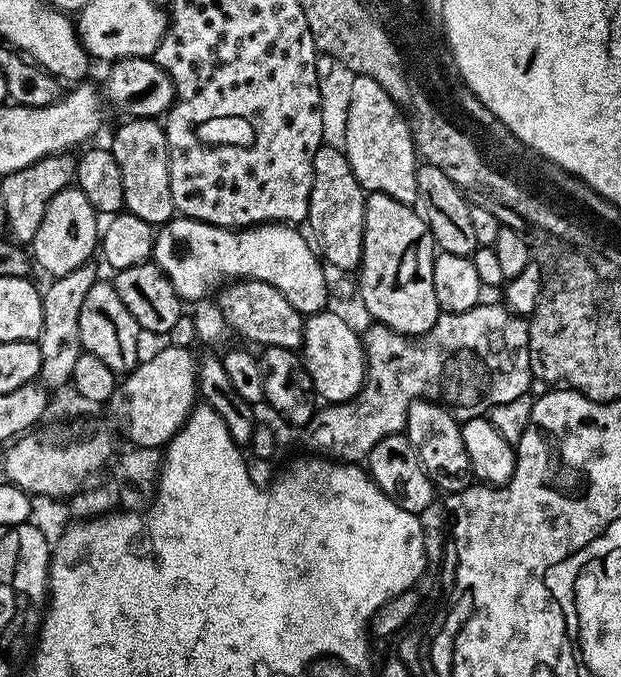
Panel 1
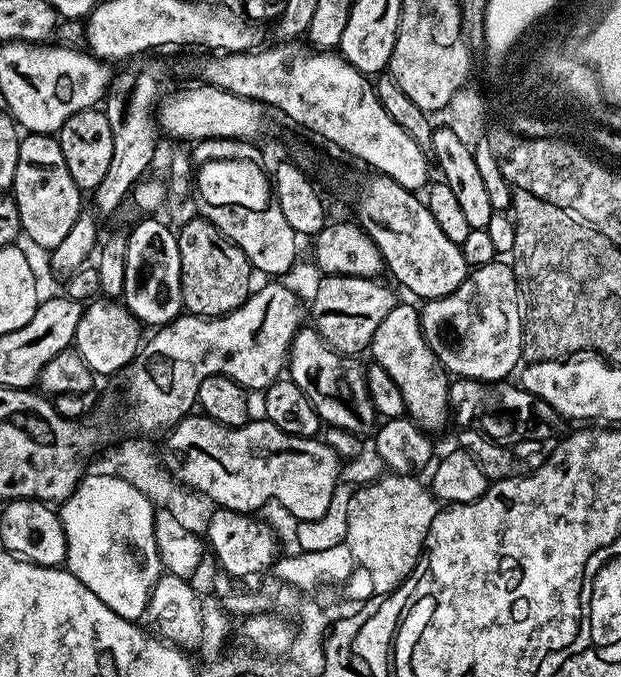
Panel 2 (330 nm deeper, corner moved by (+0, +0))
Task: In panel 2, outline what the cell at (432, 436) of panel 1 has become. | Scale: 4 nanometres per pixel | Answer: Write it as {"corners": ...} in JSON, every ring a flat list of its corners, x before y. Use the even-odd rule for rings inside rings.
{"corners":[[398,302,394,306,394,310,390,310,390,314,386,314,386,319,382,322,382,326,378,326,378,330,374,330,370,356,372,356,371,359,375,363,382,366,382,370,386,370,386,374,390,374,390,378,394,378,398,390,402,390,405,413,420,428,431,430,430,428,440,428,444,423,449,423,448,390,450,374,440,365,434,350,430,350,430,346,426,342,424,331,420,328,420,313,417,306]]}

